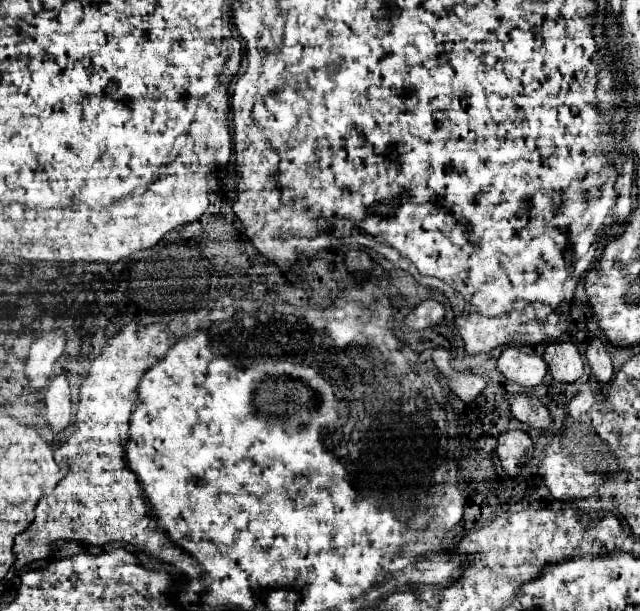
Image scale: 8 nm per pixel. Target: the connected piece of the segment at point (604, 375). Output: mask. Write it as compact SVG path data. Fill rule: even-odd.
M593 340L585 352L587 362L591 366L591 372L595 374L595 378L605 384L611 380L613 376L613 364L611 364L611 356L605 348L605 344L601 340Z

